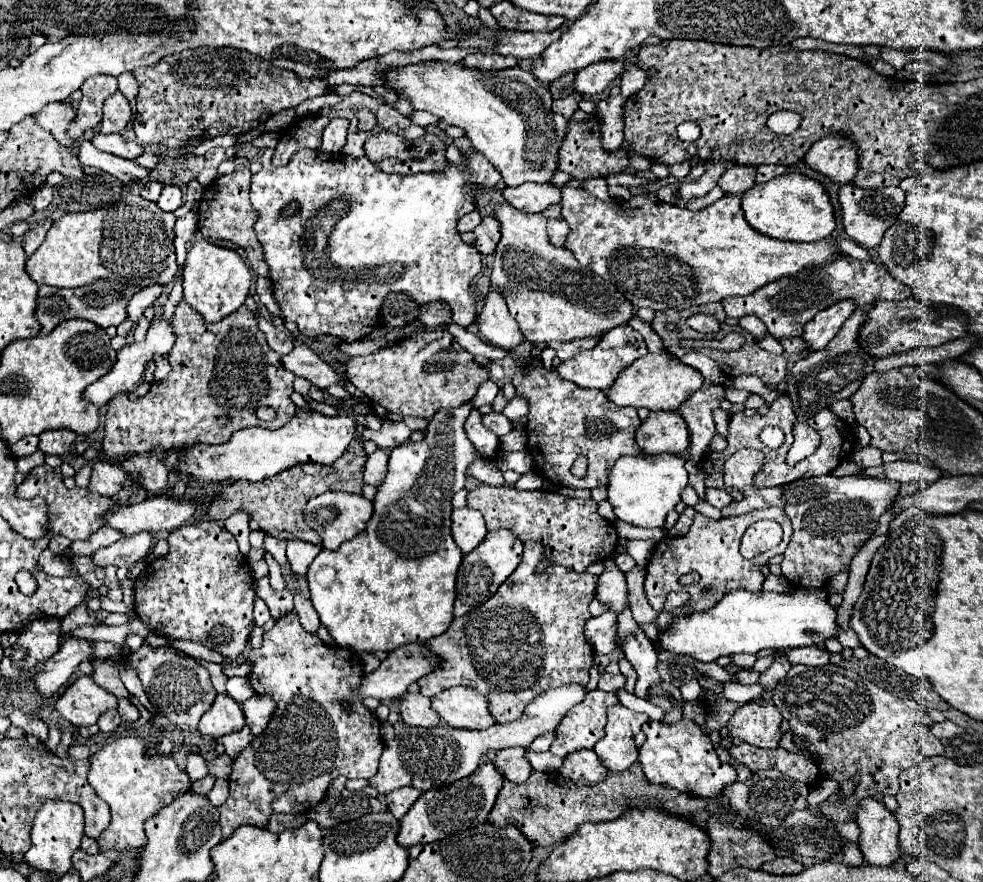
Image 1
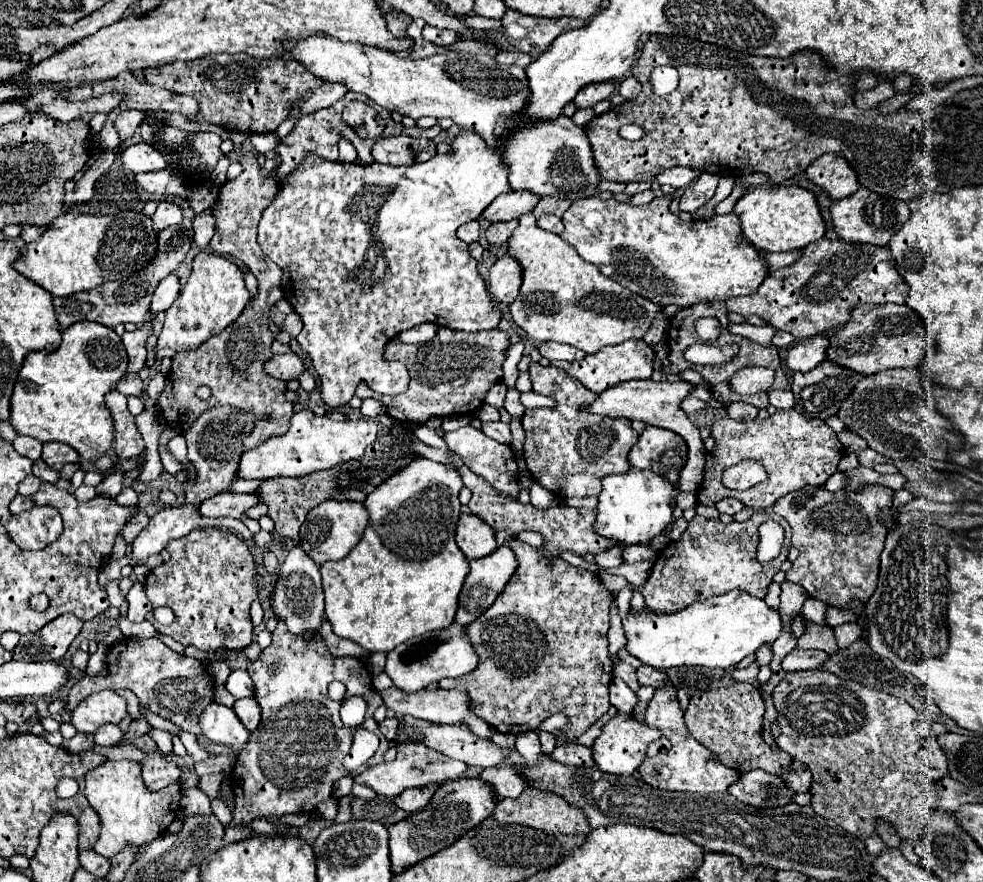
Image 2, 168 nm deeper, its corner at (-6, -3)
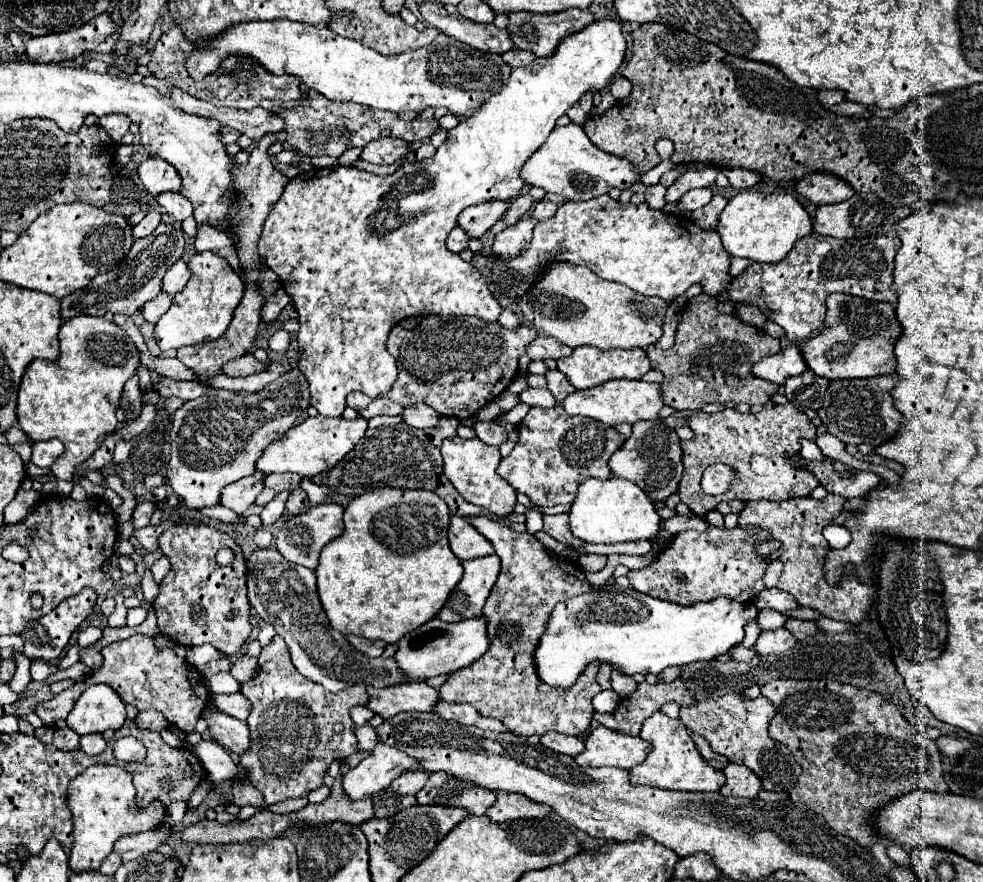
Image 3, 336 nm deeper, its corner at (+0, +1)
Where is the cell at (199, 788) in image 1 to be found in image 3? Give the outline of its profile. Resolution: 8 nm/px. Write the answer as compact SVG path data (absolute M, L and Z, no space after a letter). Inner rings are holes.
M175 801L175 803L171 803L171 805L167 807L165 823L171 825L171 827L175 827L175 825L181 823L181 819L183 819L185 813L187 813L187 803L185 803L185 801Z

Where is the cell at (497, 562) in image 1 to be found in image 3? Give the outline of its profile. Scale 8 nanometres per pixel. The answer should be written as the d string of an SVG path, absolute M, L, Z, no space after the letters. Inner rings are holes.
M497 555L465 561L463 567L465 567L463 579L457 583L455 591L445 601L445 607L441 607L441 611L437 613L437 619L441 621L453 623L481 615L489 591L499 575Z

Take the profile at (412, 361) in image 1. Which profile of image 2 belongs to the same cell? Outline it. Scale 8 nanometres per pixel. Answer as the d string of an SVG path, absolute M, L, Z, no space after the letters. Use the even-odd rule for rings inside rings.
M447 329L445 335L437 335L427 345L401 345L389 343L385 349L385 359L389 361L403 361L409 367L411 381L405 393L401 395L375 395L365 383L359 383L357 395L361 399L373 397L381 399L387 407L389 417L395 421L409 421L409 423L425 423L429 417L447 417L447 415L471 415L475 413L485 399L485 393L491 385L501 381L503 371L501 365L505 361L507 349L507 333L499 329L479 331L479 333L465 333L465 331L451 331Z

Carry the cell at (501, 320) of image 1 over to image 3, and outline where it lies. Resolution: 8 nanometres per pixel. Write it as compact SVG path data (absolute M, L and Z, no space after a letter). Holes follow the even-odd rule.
M525 215L523 219L519 219L517 223L509 225L505 231L495 235L495 243L493 243L493 251L497 257L509 259L511 255L515 257L519 251L527 249L533 237L533 227L539 221L533 219L531 215Z

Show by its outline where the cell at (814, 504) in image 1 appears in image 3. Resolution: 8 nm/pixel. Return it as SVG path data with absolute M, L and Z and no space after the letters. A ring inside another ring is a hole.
M829 493L821 501L813 497L797 497L777 503L753 501L753 503L745 503L745 509L739 513L739 525L743 525L747 531L765 529L769 531L767 541L779 541L779 553L781 553L779 559L783 563L783 573L777 583L777 589L793 595L799 607L809 607L815 609L819 615L855 625L871 609L875 587L863 585L855 575L849 573L845 573L845 579L841 581L839 587L829 587L823 575L823 563L829 553L829 543L821 531L825 525L831 523L833 517L841 513L843 503L845 499L833 493Z

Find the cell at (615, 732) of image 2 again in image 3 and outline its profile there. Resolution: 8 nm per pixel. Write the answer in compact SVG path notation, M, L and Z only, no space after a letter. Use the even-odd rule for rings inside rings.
M597 727L589 737L585 737L583 743L583 753L575 757L579 767L621 767L625 771L641 765L649 747L641 737L623 735L605 727Z

